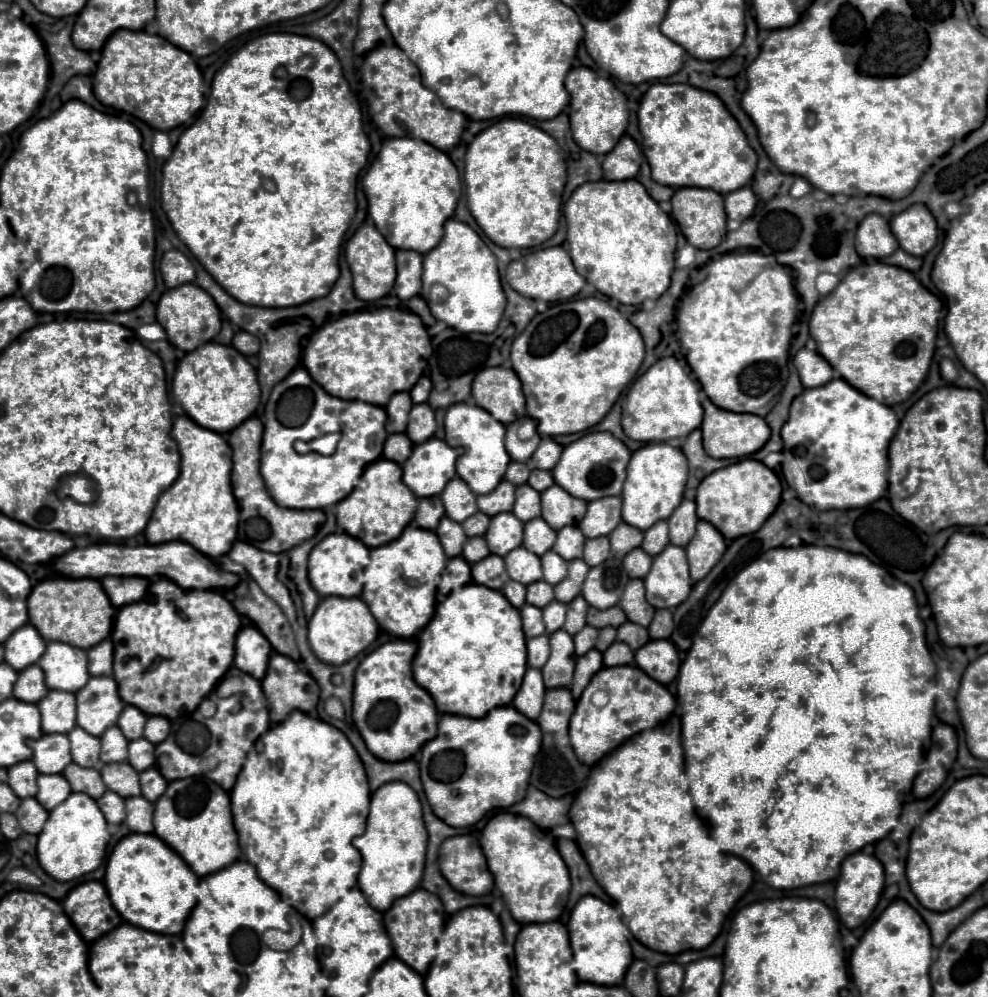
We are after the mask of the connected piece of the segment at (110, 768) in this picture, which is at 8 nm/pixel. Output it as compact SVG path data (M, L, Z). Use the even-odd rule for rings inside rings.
M105 763L101 767L101 777L103 777L103 783L119 793L121 797L133 797L133 795L139 795L141 789L139 789L139 773L127 763Z

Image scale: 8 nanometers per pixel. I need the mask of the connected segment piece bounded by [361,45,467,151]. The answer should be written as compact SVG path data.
M379 45L371 49L363 61L361 75L369 115L387 137L417 137L441 151L449 151L457 145L467 117L443 107L439 97L423 87L419 69L397 45Z

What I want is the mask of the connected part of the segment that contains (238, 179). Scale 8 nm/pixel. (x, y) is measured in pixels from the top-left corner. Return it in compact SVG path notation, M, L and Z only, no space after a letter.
M269 33L253 39L241 51L237 51L217 73L211 85L211 95L207 99L207 107L185 133L179 137L171 157L163 165L163 181L161 181L161 203L163 209L179 235L179 239L189 247L189 251L203 263L203 267L213 275L213 279L235 299L241 303L251 303L259 307L293 307L307 303L311 299L319 299L331 291L333 283L339 277L339 251L343 243L343 235L349 229L351 217L357 211L357 175L367 165L369 155L369 139L363 131L361 107L349 83L343 77L341 63L335 53L321 41L293 35L293 33Z

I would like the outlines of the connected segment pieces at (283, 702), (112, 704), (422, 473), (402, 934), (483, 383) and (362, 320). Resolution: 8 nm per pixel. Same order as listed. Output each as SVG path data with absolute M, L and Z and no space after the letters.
M273 653L271 659L269 659L269 669L267 669L267 679L263 677L261 679L261 687L263 687L263 693L267 697L267 703L269 703L269 715L271 715L271 721L273 723L281 723L289 711L303 711L303 713L315 713L317 709L317 703L319 703L319 685L317 681L303 673L297 663L287 657L287 655L279 655L279 653Z
M91 677L77 697L77 725L87 733L99 737L107 727L113 727L125 703L119 699L113 677Z
M431 437L425 443L419 443L413 447L411 457L407 459L407 463L403 463L403 481L407 483L407 487L411 487L411 491L417 497L439 495L443 491L443 487L447 485L447 481L455 477L455 461L461 453L463 453L463 449L449 447L445 441Z
M415 889L411 895L405 895L403 899L397 899L391 909L383 913L385 919L385 929L391 937L391 945L395 955L405 961L409 967L413 967L419 975L427 975L427 969L435 957L435 945L437 937L445 927L445 909L443 903L437 895L425 891L425 889Z
M487 367L473 379L473 399L501 423L525 415L525 395L517 373L509 367Z
M377 307L327 321L309 337L303 365L327 393L385 407L395 391L411 391L431 351L431 341L419 315L399 307Z

